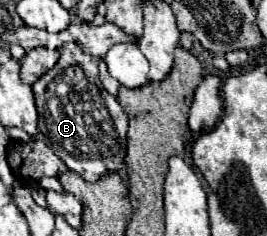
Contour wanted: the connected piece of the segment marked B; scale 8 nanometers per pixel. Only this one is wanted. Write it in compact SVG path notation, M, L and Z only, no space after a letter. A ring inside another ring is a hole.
M67 43L63 45L55 67L33 83L39 131L45 135L45 143L71 171L91 183L121 167L121 153L125 155L125 131L129 126L128 116L119 101L103 89L97 63L99 59L87 55L79 43Z

